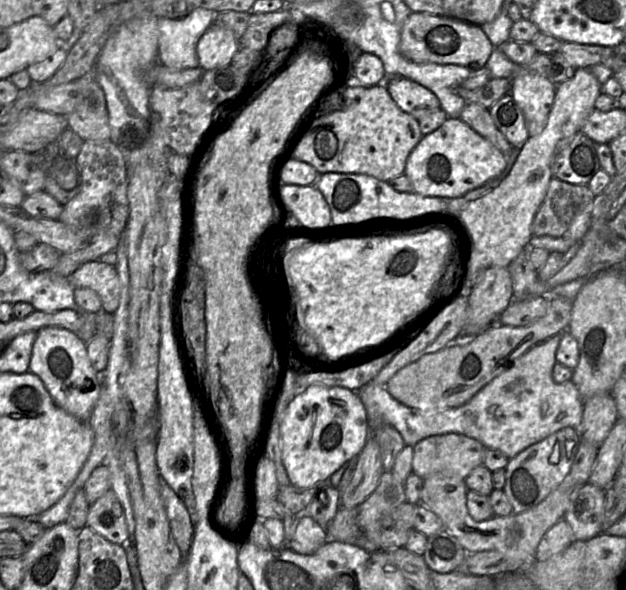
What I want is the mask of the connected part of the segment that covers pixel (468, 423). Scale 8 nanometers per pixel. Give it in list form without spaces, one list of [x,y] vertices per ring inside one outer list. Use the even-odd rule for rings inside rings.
[[[559,333],[531,347],[518,357],[506,371],[485,385],[470,401],[457,408],[421,411],[394,399],[385,386],[373,382],[362,386],[356,392],[367,412],[370,438],[374,438],[376,428],[384,425],[392,425],[408,446],[414,446],[430,436],[456,433],[473,438],[487,449],[500,450],[507,457],[513,458],[530,445],[564,427],[579,429],[582,423],[584,400],[572,379],[564,383],[556,383],[552,377],[561,336],[562,333]]]

